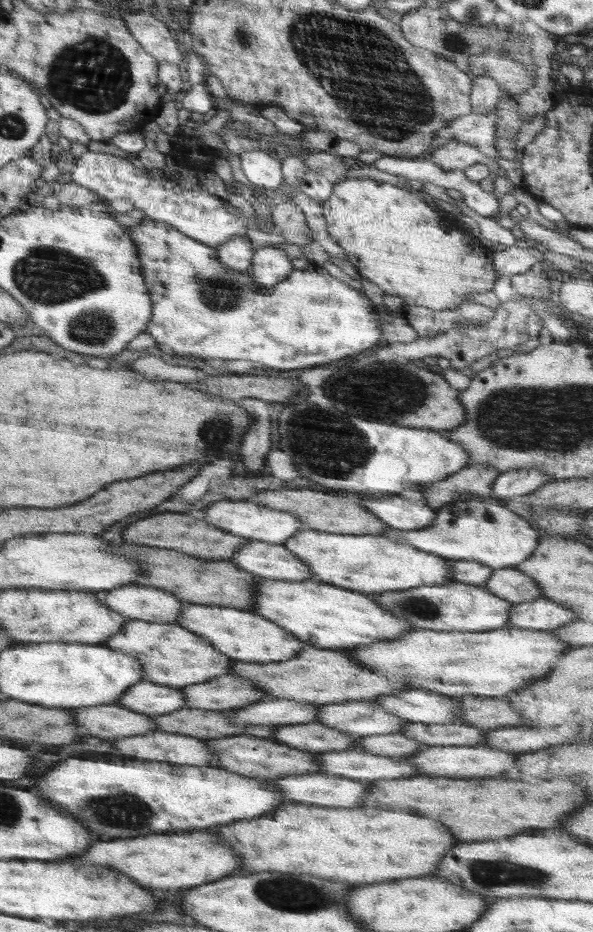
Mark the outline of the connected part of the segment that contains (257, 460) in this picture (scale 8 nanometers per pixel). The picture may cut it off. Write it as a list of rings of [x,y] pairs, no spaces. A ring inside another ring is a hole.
[[[244,398],[236,402],[252,412],[254,420],[256,420],[256,424],[250,426],[252,430],[245,434],[246,440],[242,442],[242,456],[240,458],[246,464],[246,468],[252,472],[250,476],[269,477],[264,476],[262,472],[264,462],[266,462],[264,456],[270,452],[272,442],[274,442],[274,438],[270,438],[273,435],[270,430],[270,418],[268,418],[266,404],[264,404],[264,400],[256,400],[256,398]]]

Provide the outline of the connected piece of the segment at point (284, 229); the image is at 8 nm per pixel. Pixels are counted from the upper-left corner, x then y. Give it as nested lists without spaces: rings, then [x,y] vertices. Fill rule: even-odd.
[[[293,202],[275,204],[271,207],[273,221],[279,232],[290,244],[304,246],[311,236],[310,228],[304,217],[304,212]]]

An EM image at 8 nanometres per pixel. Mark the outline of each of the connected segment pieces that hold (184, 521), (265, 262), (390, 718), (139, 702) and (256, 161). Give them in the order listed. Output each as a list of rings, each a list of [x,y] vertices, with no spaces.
[[[167,512],[149,517],[132,528],[128,528],[126,538],[132,542],[140,542],[138,545],[148,545],[160,548],[174,549],[188,553],[201,559],[221,561],[234,558],[234,555],[241,547],[244,547],[251,540],[246,537],[234,535],[220,527],[209,524],[206,521],[198,520],[186,513]]]
[[[268,246],[255,250],[249,273],[258,287],[270,288],[288,278],[294,269],[280,246]]]
[[[372,700],[330,703],[318,707],[318,723],[358,737],[400,733],[408,722],[384,711],[382,704]]]
[[[150,680],[130,688],[120,705],[142,714],[170,714],[188,706],[185,692]]]
[[[244,151],[240,153],[240,168],[244,176],[258,187],[278,189],[283,181],[281,159],[274,159],[263,151]]]

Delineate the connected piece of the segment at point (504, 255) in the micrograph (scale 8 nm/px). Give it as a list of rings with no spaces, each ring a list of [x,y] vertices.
[[[517,245],[506,247],[502,251],[494,250],[491,264],[494,270],[502,276],[514,276],[514,274],[531,271],[532,265],[536,263],[543,264],[542,253],[532,246],[530,248],[521,248]]]

